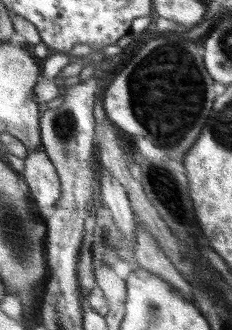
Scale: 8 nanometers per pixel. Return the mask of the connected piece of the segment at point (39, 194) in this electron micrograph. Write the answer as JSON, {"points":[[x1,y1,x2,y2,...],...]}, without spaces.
{"points":[[43,146,28,152,22,174,32,189,37,209,45,219,54,213,61,197,61,184,56,168]]}

